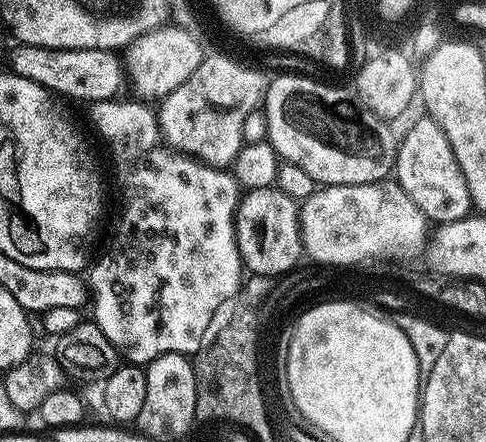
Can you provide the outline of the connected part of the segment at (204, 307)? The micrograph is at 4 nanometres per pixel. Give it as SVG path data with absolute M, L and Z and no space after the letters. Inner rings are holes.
M111 100L109 102L91 102L90 126L102 137L106 145L106 154L110 157L110 174L114 177L116 185L122 189L122 195L118 198L118 219L114 222L114 231L102 250L102 255L89 267L90 284L88 280L88 306L94 309L92 321L100 328L100 332L114 345L114 349L127 363L145 367L165 354L197 355L202 347L204 323L209 323L220 304L230 299L239 297L238 289L242 286L242 274L244 275L244 263L242 261L242 248L238 240L238 206L240 203L240 182L229 169L207 165L205 162L169 145L164 144L162 127L158 123L158 115L153 109L145 106L147 103L122 102L123 100Z

